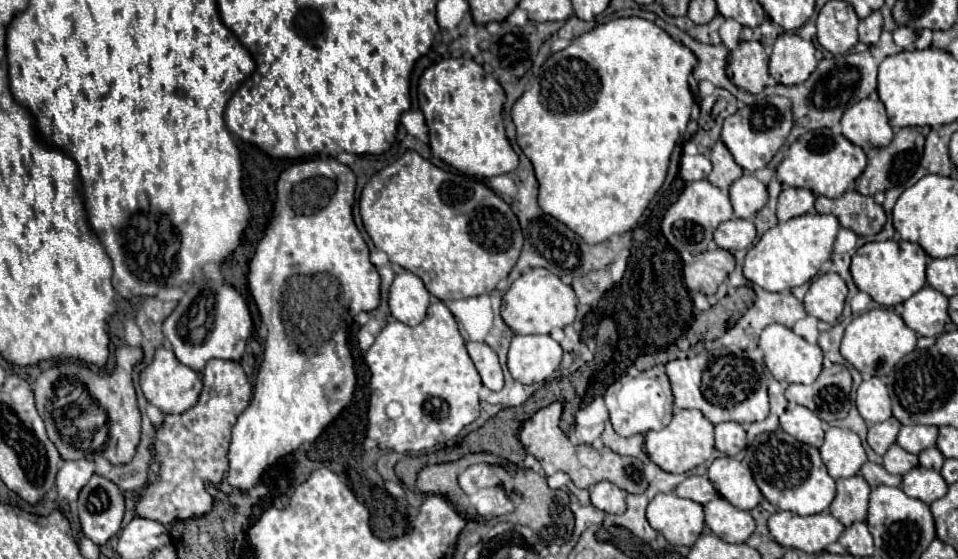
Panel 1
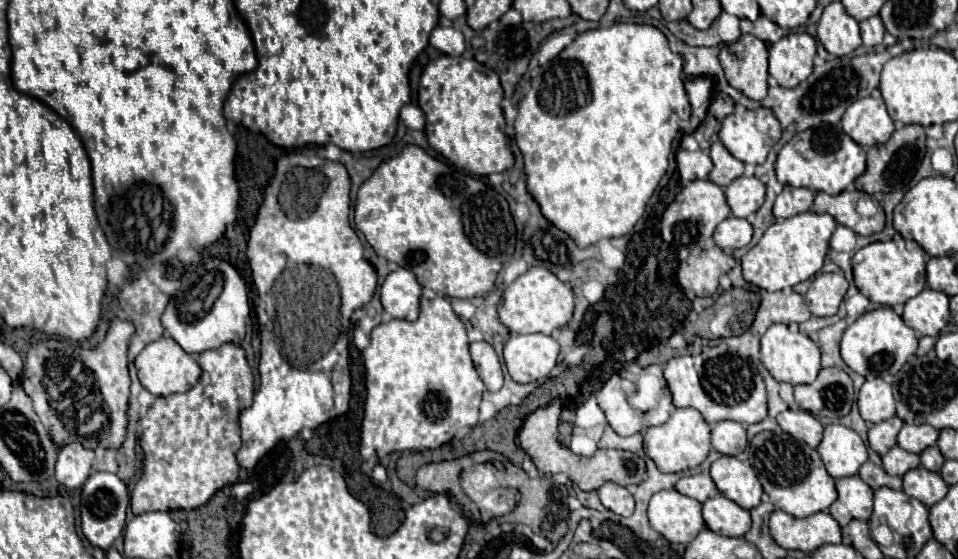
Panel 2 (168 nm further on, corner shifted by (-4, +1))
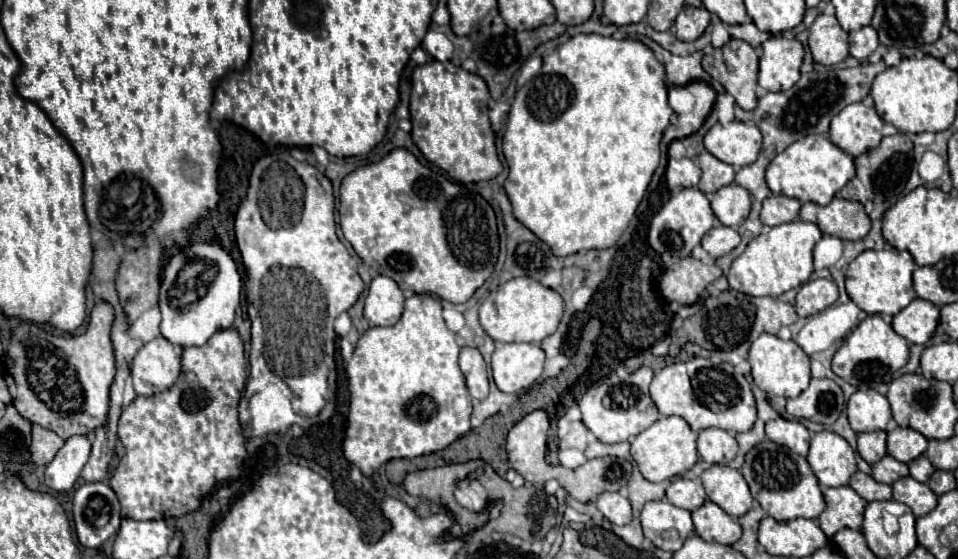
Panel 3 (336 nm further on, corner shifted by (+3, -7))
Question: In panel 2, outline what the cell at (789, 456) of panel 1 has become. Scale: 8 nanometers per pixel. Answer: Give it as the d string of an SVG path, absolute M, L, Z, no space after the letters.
M768 430L754 436L748 452L750 466L756 470L764 492L778 510L784 510L796 518L806 518L828 510L838 498L836 480L826 472L818 450L810 448L806 442L800 442L782 430Z

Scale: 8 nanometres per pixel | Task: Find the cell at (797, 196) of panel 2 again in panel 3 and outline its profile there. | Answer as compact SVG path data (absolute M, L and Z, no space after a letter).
M769 196L761 208L761 222L765 226L777 226L785 222L793 222L799 216L801 202L789 196Z

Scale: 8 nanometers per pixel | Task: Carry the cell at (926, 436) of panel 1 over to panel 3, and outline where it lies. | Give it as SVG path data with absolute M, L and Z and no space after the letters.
M895 428L887 434L887 454L899 462L911 462L927 450L927 440L917 430Z

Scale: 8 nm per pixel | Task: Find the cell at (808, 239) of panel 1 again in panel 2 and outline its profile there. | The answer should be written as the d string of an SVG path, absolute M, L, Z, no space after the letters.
M804 212L774 222L764 232L762 240L744 254L742 258L744 280L768 292L778 292L812 278L816 272L820 272L824 264L824 258L828 254L828 242L834 230L836 220L830 214L816 214L816 212Z

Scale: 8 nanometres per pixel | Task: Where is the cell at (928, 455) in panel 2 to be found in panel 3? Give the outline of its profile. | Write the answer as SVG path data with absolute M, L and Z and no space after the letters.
M921 454L919 458L909 462L909 472L917 482L927 482L931 478L931 474L935 472L935 468L931 466L931 462L927 460L925 454Z

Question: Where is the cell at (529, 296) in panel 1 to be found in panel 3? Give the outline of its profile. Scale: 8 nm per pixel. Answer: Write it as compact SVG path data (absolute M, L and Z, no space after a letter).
M511 278L493 290L479 308L479 322L495 342L541 342L553 334L563 316L563 298L533 278Z

